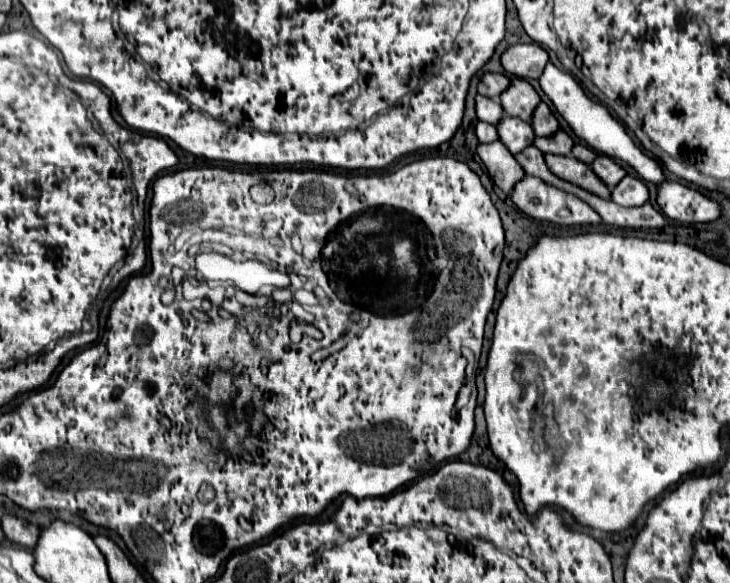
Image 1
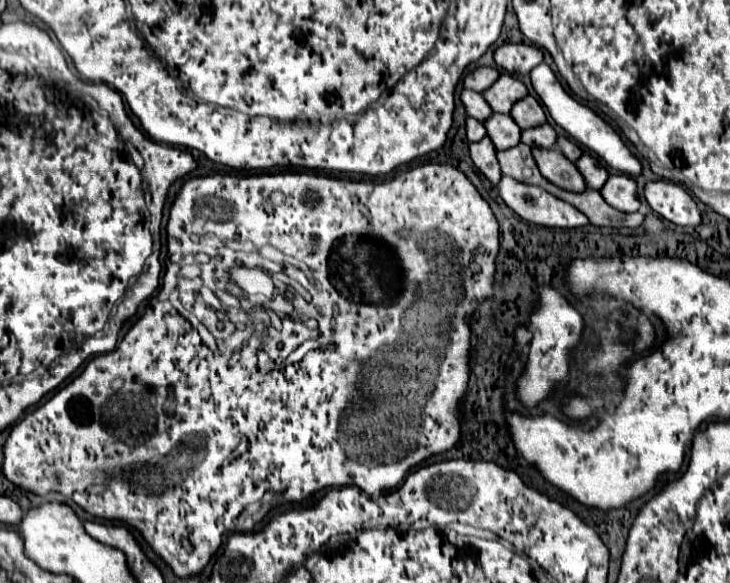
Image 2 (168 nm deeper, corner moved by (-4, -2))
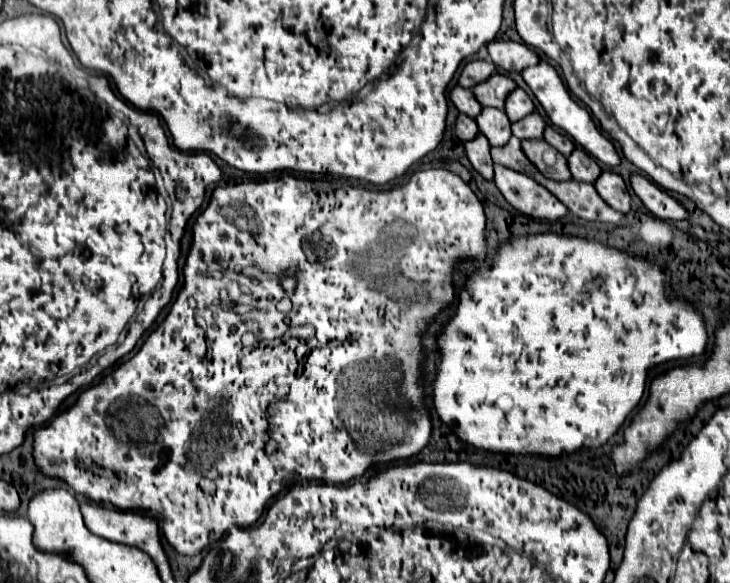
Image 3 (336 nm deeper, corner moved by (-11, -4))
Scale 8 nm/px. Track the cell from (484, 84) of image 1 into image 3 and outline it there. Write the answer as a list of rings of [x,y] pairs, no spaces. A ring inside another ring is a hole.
[[[472,60],[462,68],[458,84],[462,88],[472,88],[474,84],[480,84],[488,76],[492,76],[492,72],[496,72],[496,66],[492,62],[488,62],[488,60]]]

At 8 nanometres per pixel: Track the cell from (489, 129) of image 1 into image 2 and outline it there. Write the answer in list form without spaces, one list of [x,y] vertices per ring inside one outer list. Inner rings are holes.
[[[467,116],[467,140],[469,140],[469,142],[479,142],[479,140],[483,140],[485,136],[487,136],[485,126],[483,126],[479,120]]]

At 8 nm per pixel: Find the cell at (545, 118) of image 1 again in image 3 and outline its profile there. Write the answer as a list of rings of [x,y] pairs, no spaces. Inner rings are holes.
[[[514,88],[506,96],[504,112],[506,112],[506,116],[508,116],[510,122],[516,122],[516,120],[522,120],[526,114],[534,112],[534,104],[532,104],[530,96],[522,88]]]

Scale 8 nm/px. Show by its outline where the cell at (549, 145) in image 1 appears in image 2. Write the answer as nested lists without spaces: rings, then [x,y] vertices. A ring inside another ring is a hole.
[[[545,124],[545,126],[537,126],[533,130],[523,130],[521,132],[521,142],[525,142],[527,146],[537,146],[537,148],[555,148],[557,144],[557,132]]]

